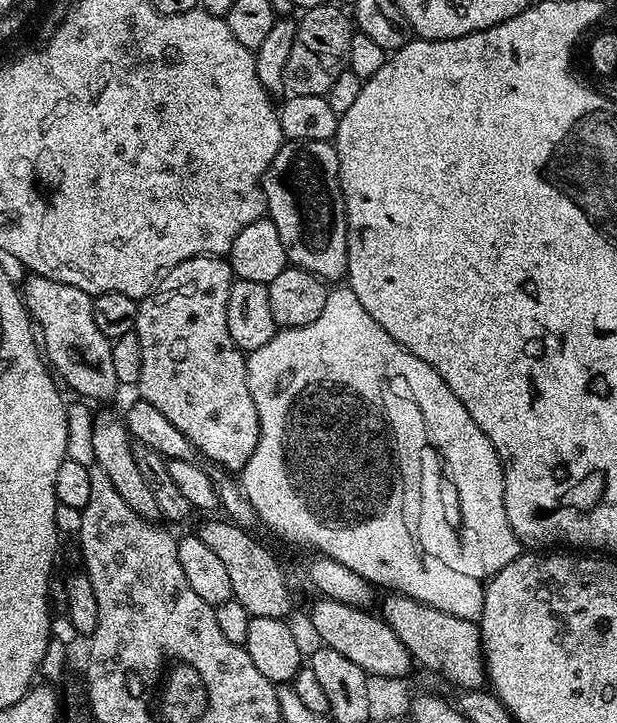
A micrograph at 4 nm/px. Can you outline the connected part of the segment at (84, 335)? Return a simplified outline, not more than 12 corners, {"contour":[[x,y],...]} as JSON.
{"contour":[[31,274],[22,295],[57,377],[86,398],[120,385],[93,297]]}

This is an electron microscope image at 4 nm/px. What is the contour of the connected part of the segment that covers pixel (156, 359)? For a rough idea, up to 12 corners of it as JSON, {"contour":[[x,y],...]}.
{"contour":[[195,256],[139,301],[139,399],[217,469],[260,437],[230,338],[232,267]]}

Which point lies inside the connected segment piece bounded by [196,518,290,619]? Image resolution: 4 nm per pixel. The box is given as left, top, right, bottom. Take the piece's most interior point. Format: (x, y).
(257, 581)

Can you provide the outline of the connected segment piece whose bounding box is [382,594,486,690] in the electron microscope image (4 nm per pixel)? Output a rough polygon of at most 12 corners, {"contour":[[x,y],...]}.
{"contour":[[391,594],[382,619],[456,690],[486,684],[480,625]]}

